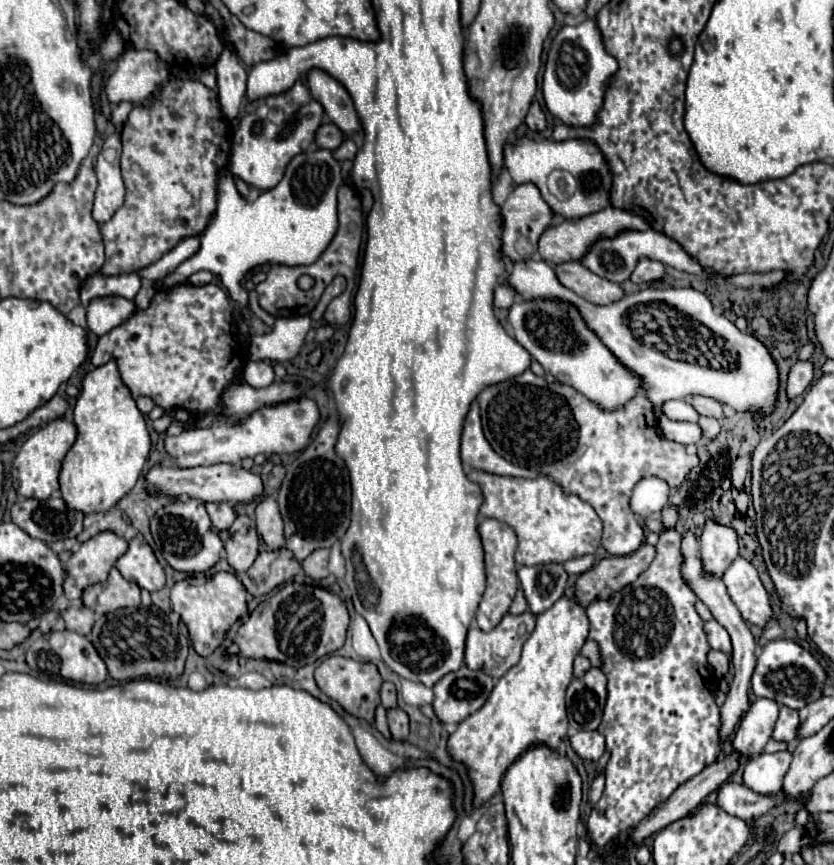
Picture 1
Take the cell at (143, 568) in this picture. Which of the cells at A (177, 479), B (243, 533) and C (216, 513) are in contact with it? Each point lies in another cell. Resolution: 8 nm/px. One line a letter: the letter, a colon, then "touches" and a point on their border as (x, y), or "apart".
A: apart
B: apart
C: apart

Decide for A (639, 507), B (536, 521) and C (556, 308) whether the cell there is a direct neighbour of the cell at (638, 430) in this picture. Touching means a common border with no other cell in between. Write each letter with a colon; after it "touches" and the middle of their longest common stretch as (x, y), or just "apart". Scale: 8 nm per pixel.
A: touches (636, 483)
B: touches (581, 499)
C: touches (595, 401)

